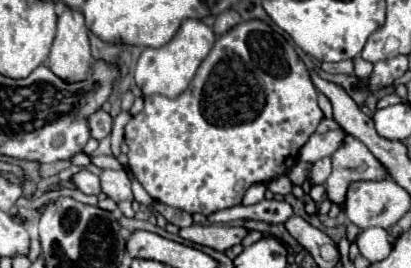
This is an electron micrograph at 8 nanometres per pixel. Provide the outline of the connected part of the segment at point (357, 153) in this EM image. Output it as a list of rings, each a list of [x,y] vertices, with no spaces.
[[[346,135],[342,147],[332,155],[332,173],[326,179],[328,199],[344,205],[346,189],[352,181],[376,181],[386,175],[386,169],[378,163],[378,159],[366,149],[360,139]]]

